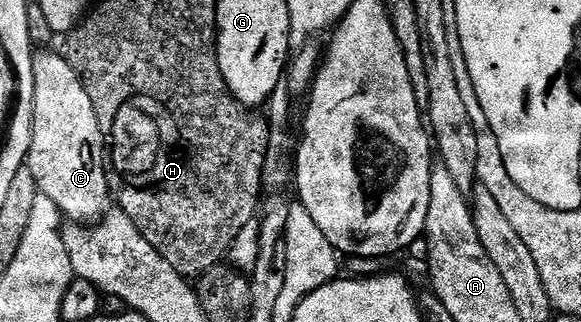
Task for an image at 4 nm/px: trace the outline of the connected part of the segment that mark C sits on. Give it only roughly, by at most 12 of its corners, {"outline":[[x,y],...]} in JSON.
{"outline":[[34,54],[27,165],[66,220],[111,207],[107,140],[68,58]]}

